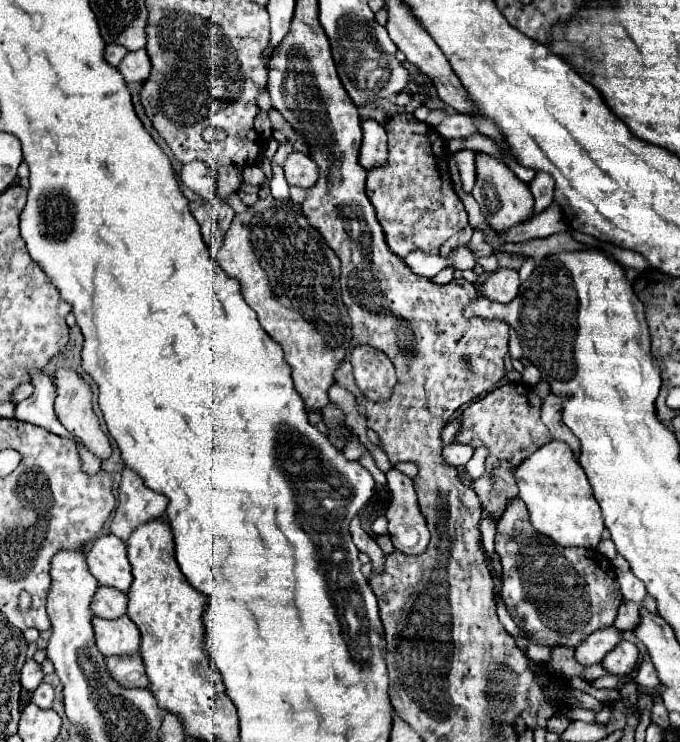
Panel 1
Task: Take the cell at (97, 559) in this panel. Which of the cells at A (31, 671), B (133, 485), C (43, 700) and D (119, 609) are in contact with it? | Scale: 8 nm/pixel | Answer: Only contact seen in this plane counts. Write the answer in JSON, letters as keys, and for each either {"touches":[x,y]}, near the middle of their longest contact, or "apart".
{"A":"apart","B":{"touches":[118,538]},"C":"apart","D":{"touches":[114,588]}}

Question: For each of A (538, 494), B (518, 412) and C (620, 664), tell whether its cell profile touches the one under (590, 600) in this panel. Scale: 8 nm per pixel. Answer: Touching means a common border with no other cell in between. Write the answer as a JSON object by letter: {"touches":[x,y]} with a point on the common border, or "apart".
{"A":{"touches":[546,534]},"B":{"touches":[506,507]},"C":"apart"}

